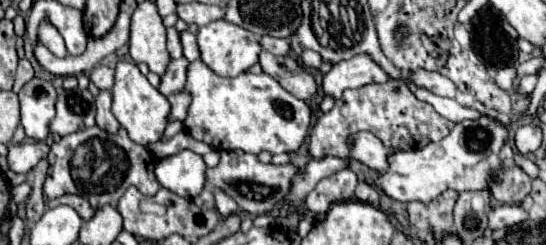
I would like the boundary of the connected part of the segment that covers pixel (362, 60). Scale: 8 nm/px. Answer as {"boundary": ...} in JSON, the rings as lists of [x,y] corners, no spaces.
{"boundary":[[[360,53],[348,61],[340,61],[324,75],[322,89],[326,95],[340,99],[346,89],[356,89],[368,83],[386,83],[390,75],[368,55]]]}

